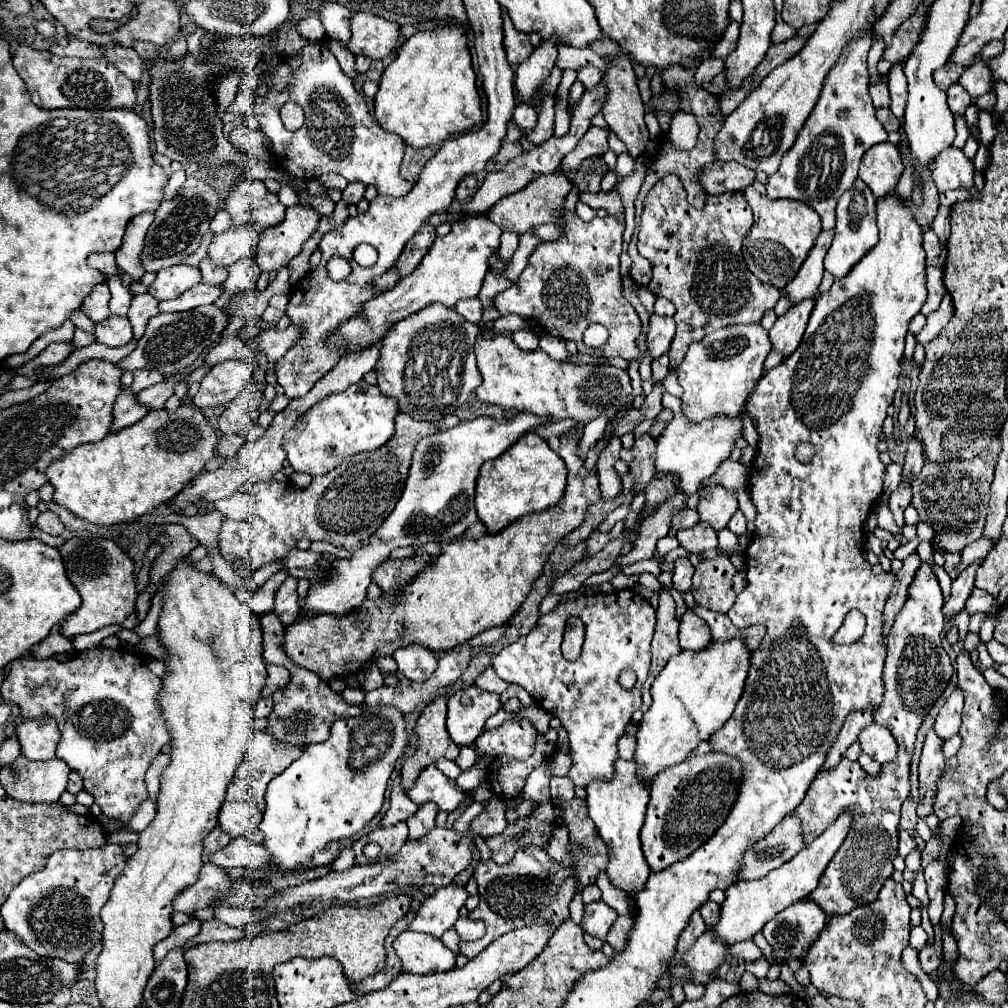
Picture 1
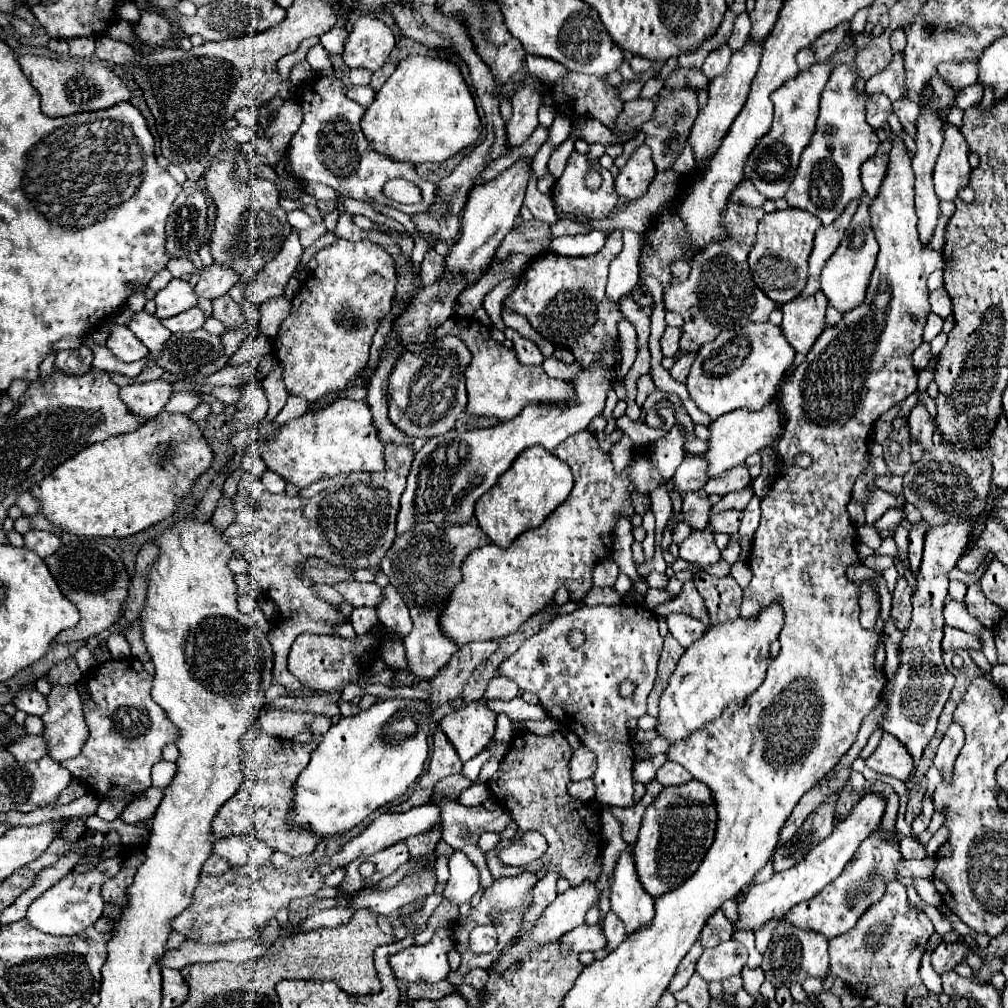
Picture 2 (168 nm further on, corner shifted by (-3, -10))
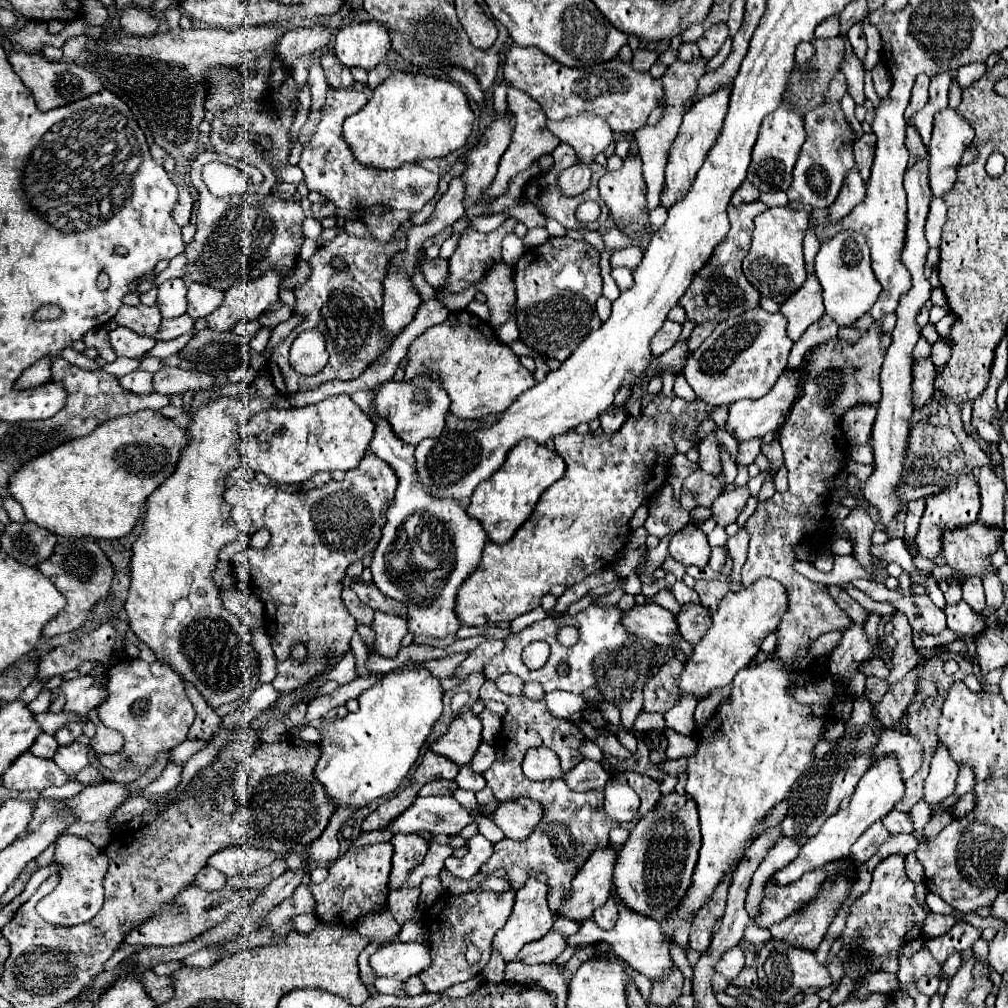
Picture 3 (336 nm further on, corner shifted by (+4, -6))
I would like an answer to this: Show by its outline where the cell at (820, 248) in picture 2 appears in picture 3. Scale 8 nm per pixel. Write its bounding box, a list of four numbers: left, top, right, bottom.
[829,167,865,221]

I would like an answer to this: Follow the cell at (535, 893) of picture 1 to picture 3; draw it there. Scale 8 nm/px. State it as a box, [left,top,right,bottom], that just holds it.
[419,891,515,993]

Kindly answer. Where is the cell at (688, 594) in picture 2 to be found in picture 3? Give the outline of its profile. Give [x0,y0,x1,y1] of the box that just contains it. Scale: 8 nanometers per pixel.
[677,603,711,645]

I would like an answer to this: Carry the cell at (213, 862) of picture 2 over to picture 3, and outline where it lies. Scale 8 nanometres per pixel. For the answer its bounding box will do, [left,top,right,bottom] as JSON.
[193,865,225,891]

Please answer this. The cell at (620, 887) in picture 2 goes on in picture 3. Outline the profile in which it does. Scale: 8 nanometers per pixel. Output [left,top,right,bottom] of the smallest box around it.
[567,905,675,981]

